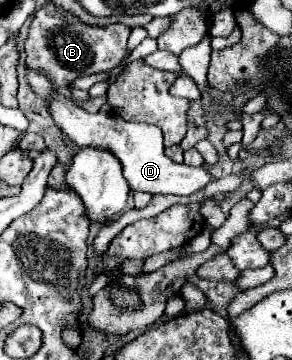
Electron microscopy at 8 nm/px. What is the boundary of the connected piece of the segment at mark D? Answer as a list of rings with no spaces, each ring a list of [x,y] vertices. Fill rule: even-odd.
[[[27,70],[27,80],[33,86],[33,90],[47,100],[51,116],[55,124],[81,148],[97,146],[97,148],[107,148],[115,158],[123,164],[123,176],[131,184],[133,190],[139,192],[149,192],[149,194],[163,194],[163,196],[191,196],[205,188],[209,182],[213,182],[213,176],[205,168],[193,168],[187,164],[177,164],[173,162],[163,148],[163,134],[157,126],[153,124],[143,124],[143,122],[127,122],[113,112],[97,112],[89,114],[77,102],[67,100],[55,92],[51,82],[35,72]]]

